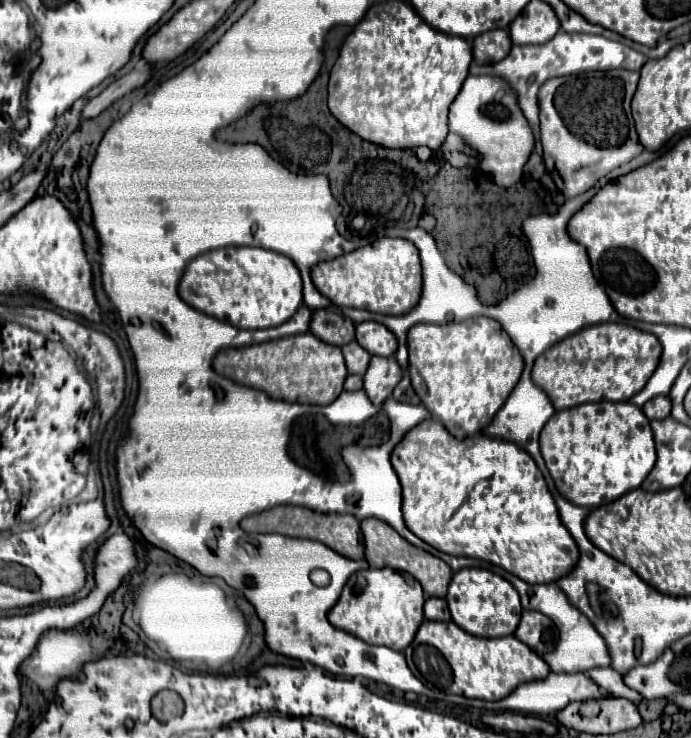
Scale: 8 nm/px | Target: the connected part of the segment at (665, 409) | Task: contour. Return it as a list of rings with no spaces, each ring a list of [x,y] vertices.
[[[655,396],[653,400],[649,400],[643,406],[645,416],[649,416],[649,420],[663,420],[671,414],[671,398],[669,396]]]

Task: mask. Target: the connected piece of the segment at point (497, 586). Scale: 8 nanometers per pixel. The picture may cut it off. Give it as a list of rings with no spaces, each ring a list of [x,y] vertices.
[[[483,568],[459,570],[449,586],[447,604],[453,622],[475,636],[509,636],[521,620],[521,602],[517,590],[501,576]]]

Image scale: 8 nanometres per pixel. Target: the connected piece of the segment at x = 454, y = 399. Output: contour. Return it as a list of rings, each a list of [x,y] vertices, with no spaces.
[[[479,316],[445,326],[417,324],[409,330],[409,376],[423,406],[457,440],[479,434],[505,404],[523,372],[517,346],[497,320]]]

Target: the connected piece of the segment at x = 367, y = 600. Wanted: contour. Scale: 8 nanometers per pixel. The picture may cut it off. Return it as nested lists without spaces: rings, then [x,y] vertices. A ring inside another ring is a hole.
[[[367,568],[347,580],[339,602],[329,612],[329,622],[363,642],[401,652],[413,642],[417,628],[425,620],[423,604],[425,596],[417,580],[407,582],[407,578],[393,568]]]

